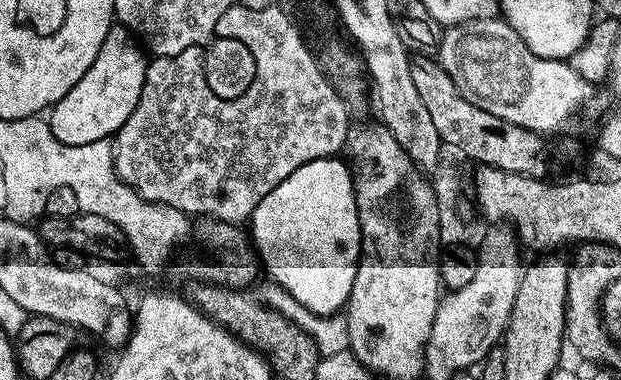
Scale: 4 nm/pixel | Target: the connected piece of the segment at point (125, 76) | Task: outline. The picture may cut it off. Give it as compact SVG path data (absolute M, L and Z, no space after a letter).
M113 24L108 30L99 50L85 74L77 84L69 90L61 101L55 103L48 113L47 130L55 139L67 146L88 146L93 142L108 139L118 133L129 114L135 108L142 84L144 84L146 59L143 60L140 47L132 40L128 30L118 24Z

